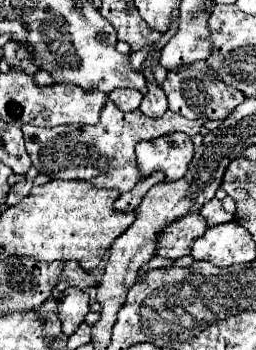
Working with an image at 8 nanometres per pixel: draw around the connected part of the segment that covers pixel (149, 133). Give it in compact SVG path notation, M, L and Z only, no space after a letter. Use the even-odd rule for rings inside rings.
M106 100L100 112L100 120L94 126L68 124L56 128L40 128L40 126L26 124L22 130L24 130L26 150L40 174L46 174L56 180L88 180L94 186L128 192L140 180L140 170L136 166L136 154L134 154L134 146L138 142L154 140L158 136L176 130L194 136L200 132L204 122L206 122L204 118L188 120L186 116L170 110L164 114L164 118L148 118L140 110L122 112L114 106L112 100ZM116 170L134 170L134 172L116 172Z

